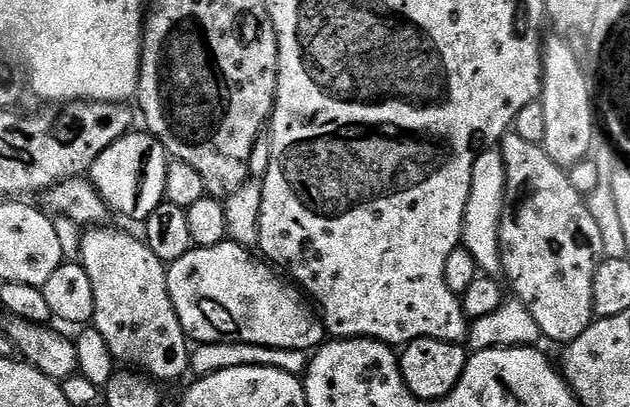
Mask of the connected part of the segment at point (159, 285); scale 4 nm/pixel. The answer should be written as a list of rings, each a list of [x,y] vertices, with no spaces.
[[[99,225],[81,232],[80,262],[92,281],[96,309],[92,325],[108,341],[115,360],[145,372],[155,381],[178,379],[191,370],[192,347],[180,325],[166,280],[167,264],[152,253],[145,238],[129,235],[118,227]]]

